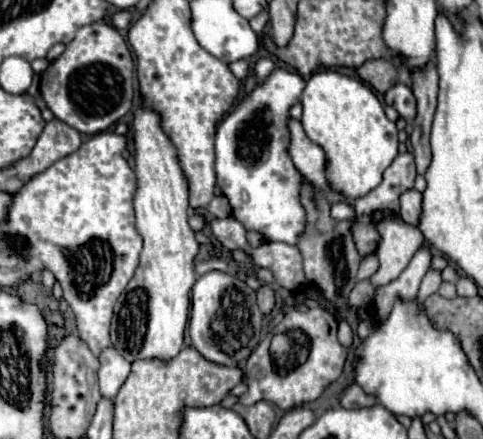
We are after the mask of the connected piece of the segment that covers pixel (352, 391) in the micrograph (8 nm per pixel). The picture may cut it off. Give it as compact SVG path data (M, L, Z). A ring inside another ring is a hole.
M356 383L350 385L344 395L342 395L342 407L346 409L358 409L358 407L372 407L378 405L378 399L374 395L368 395L362 391L362 387L358 387Z

